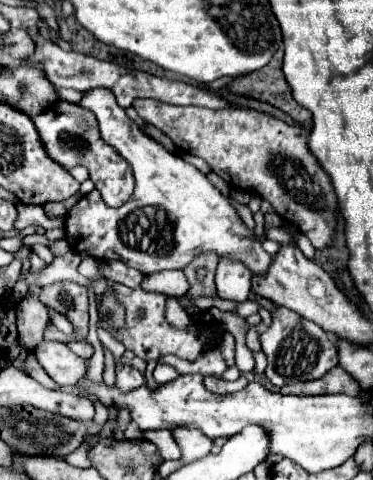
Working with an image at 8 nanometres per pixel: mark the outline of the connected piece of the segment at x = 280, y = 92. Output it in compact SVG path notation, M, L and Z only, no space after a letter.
M278 50L274 54L274 58L262 70L256 70L254 74L244 74L242 78L232 80L230 90L234 94L244 94L244 96L264 100L264 102L280 108L282 112L290 114L296 122L304 124L310 120L310 112L304 110L292 98L292 90L282 74L282 56L284 56L284 52Z

